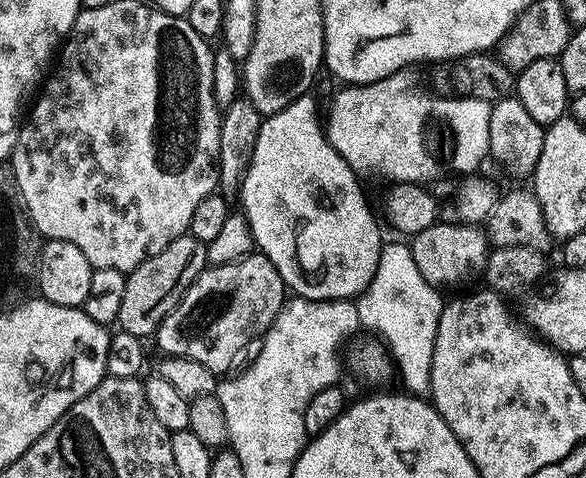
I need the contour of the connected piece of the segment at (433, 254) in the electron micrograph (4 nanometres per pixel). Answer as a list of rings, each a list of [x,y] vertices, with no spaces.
[[[439,222],[411,237],[410,252],[418,272],[429,286],[443,288],[464,279],[468,272],[481,273],[490,253],[489,236],[483,227],[465,222]]]

